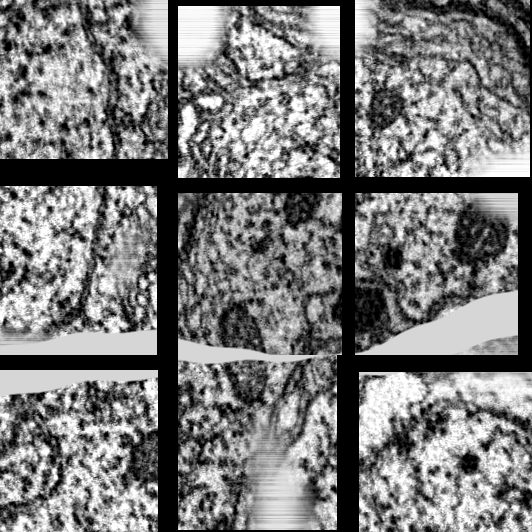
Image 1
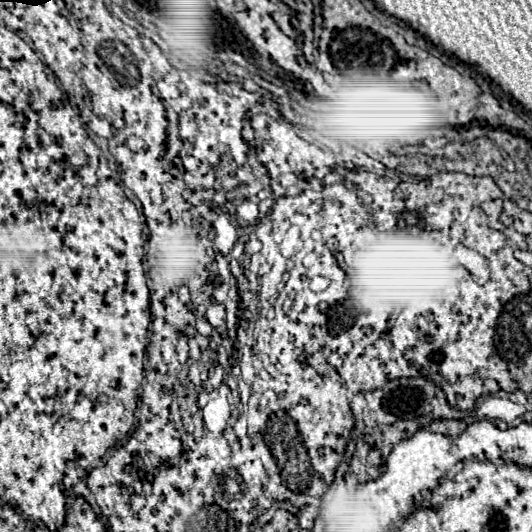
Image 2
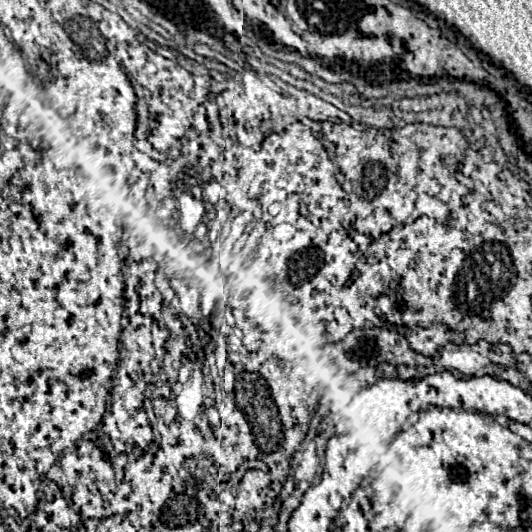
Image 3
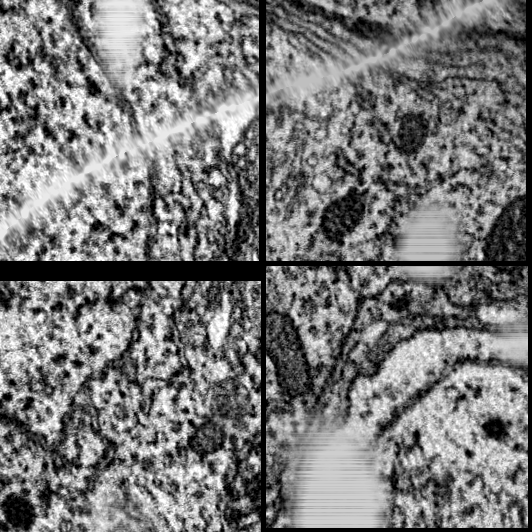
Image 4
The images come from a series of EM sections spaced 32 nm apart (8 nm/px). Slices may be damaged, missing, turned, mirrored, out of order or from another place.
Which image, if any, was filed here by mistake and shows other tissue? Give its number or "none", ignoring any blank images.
none

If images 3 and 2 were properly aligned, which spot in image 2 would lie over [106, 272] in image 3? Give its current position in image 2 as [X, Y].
[132, 286]

